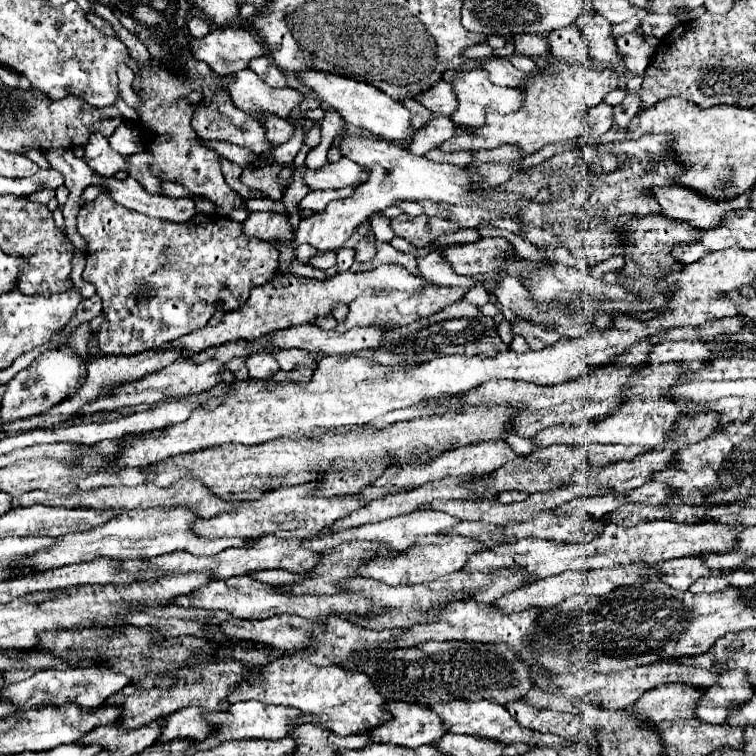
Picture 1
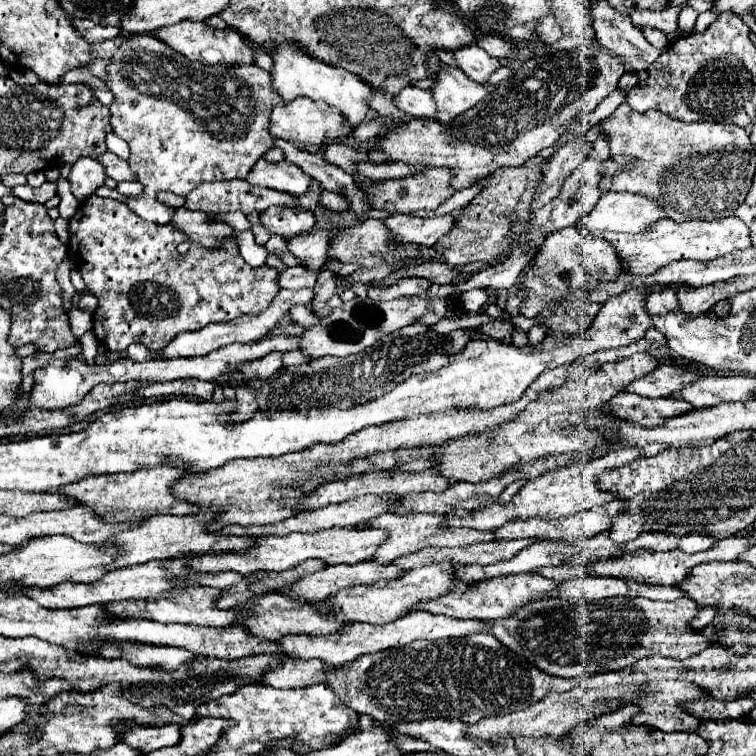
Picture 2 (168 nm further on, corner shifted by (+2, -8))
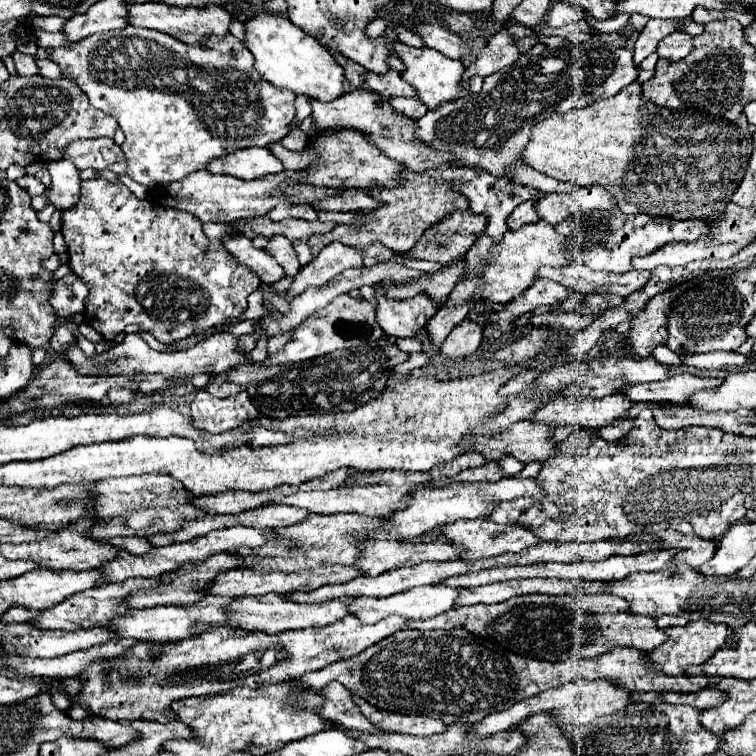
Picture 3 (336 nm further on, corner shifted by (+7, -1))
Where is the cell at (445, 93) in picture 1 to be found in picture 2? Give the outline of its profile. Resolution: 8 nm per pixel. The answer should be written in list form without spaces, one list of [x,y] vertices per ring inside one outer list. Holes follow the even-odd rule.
[[[414,85],[404,87],[394,97],[394,105],[398,109],[402,109],[406,115],[418,117],[418,119],[434,119],[434,115],[436,115],[436,103],[434,103],[432,93],[418,89]]]

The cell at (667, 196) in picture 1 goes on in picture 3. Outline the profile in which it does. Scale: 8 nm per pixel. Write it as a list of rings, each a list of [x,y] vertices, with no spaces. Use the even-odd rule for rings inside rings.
[[[583,186],[569,194],[545,194],[537,202],[537,214],[549,224],[559,224],[577,212],[613,210],[615,198],[603,186]]]

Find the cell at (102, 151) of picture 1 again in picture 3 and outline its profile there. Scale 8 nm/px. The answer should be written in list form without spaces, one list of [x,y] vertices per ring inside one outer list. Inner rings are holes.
[[[59,160],[49,162],[47,170],[53,180],[49,188],[51,204],[61,210],[75,206],[75,202],[79,202],[79,190],[81,190],[79,168],[71,160]]]

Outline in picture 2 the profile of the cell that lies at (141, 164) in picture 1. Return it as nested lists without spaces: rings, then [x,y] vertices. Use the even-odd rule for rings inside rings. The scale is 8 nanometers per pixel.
[[[106,151],[100,159],[100,165],[104,167],[106,175],[112,177],[114,181],[128,181],[128,179],[134,179],[130,167],[128,167],[128,161],[120,159],[118,155],[114,155],[112,151]]]

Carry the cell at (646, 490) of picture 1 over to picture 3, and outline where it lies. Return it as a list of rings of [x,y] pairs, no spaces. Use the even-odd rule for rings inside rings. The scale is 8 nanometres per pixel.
[[[485,518],[443,526],[443,534],[457,546],[467,546],[467,560],[491,558],[505,552],[521,552],[543,540],[519,524],[497,524]]]

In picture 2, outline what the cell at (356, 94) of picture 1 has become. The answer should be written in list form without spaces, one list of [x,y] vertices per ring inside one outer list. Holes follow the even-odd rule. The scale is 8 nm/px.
[[[280,43],[280,47],[276,47],[272,51],[272,89],[276,89],[276,93],[282,97],[284,103],[294,101],[296,97],[310,97],[312,101],[324,101],[330,107],[336,107],[344,117],[348,117],[348,121],[358,127],[370,113],[370,105],[366,103],[366,99],[370,99],[370,87],[358,79],[356,75],[348,73],[346,69],[340,67],[332,67],[322,63],[320,59],[308,55],[298,43]]]

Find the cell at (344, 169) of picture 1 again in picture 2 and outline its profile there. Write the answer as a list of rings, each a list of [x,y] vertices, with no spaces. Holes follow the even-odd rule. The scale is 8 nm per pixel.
[[[264,159],[256,161],[256,165],[250,169],[246,179],[252,181],[252,185],[286,191],[296,197],[304,195],[308,191],[308,183],[310,183],[310,177],[298,165],[288,163],[288,161],[270,163]]]

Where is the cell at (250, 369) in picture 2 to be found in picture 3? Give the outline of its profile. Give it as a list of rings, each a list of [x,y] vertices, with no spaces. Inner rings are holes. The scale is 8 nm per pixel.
[[[221,332],[221,334],[213,334],[207,340],[199,342],[197,346],[191,346],[187,350],[181,352],[157,352],[153,348],[149,348],[137,334],[127,334],[125,340],[121,344],[117,344],[115,348],[103,352],[101,356],[95,358],[85,358],[85,354],[81,352],[81,348],[77,344],[73,344],[67,352],[65,358],[67,362],[79,370],[79,374],[87,374],[87,370],[91,370],[91,366],[95,366],[95,362],[107,362],[107,370],[103,370],[103,374],[127,374],[127,376],[135,376],[135,374],[165,374],[165,376],[173,376],[173,374],[201,374],[201,372],[213,372],[213,374],[221,374],[229,368],[237,368],[241,364],[261,364],[267,360],[267,338],[259,338],[255,348],[251,352],[241,352],[237,346],[237,336],[231,332]],[[115,354],[127,354],[127,358],[121,358],[119,362],[107,362],[107,358],[115,358]]]

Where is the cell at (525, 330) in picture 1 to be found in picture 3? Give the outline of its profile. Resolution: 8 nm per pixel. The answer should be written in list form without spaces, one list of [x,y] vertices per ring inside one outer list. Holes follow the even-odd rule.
[[[463,320],[451,330],[451,334],[441,344],[441,354],[447,356],[449,360],[463,360],[465,356],[477,350],[481,338],[483,338],[483,324]]]

